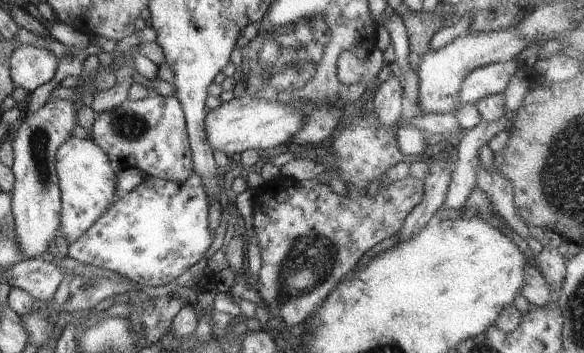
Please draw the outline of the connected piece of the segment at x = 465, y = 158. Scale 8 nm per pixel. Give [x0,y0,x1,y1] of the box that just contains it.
[442,115,508,213]

